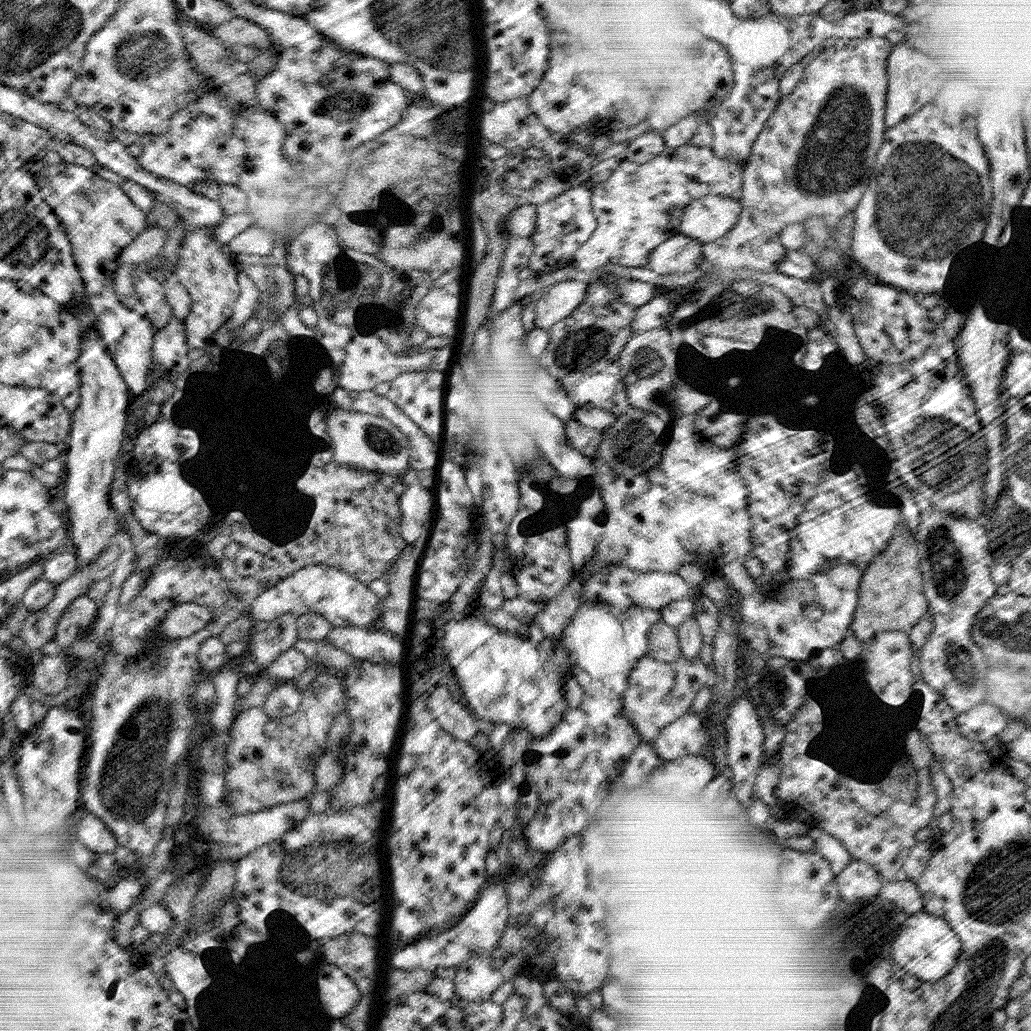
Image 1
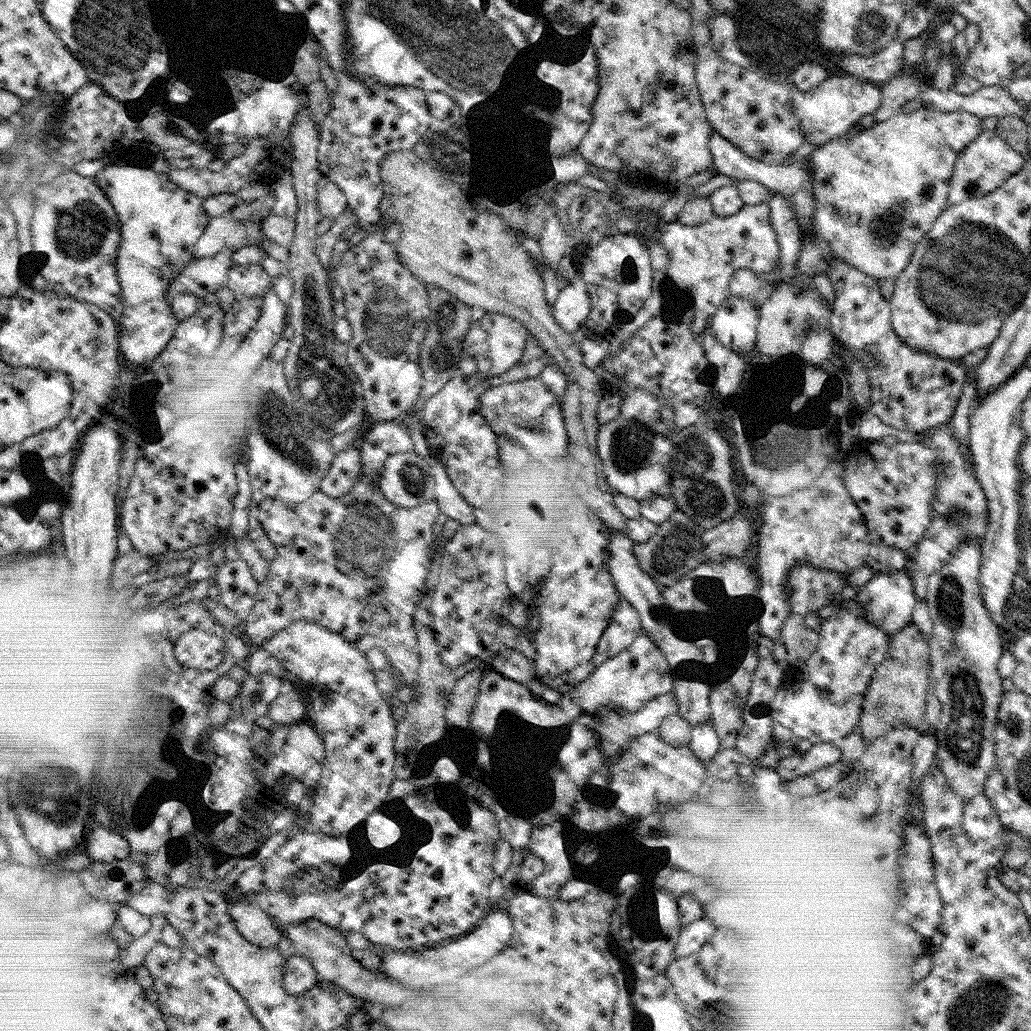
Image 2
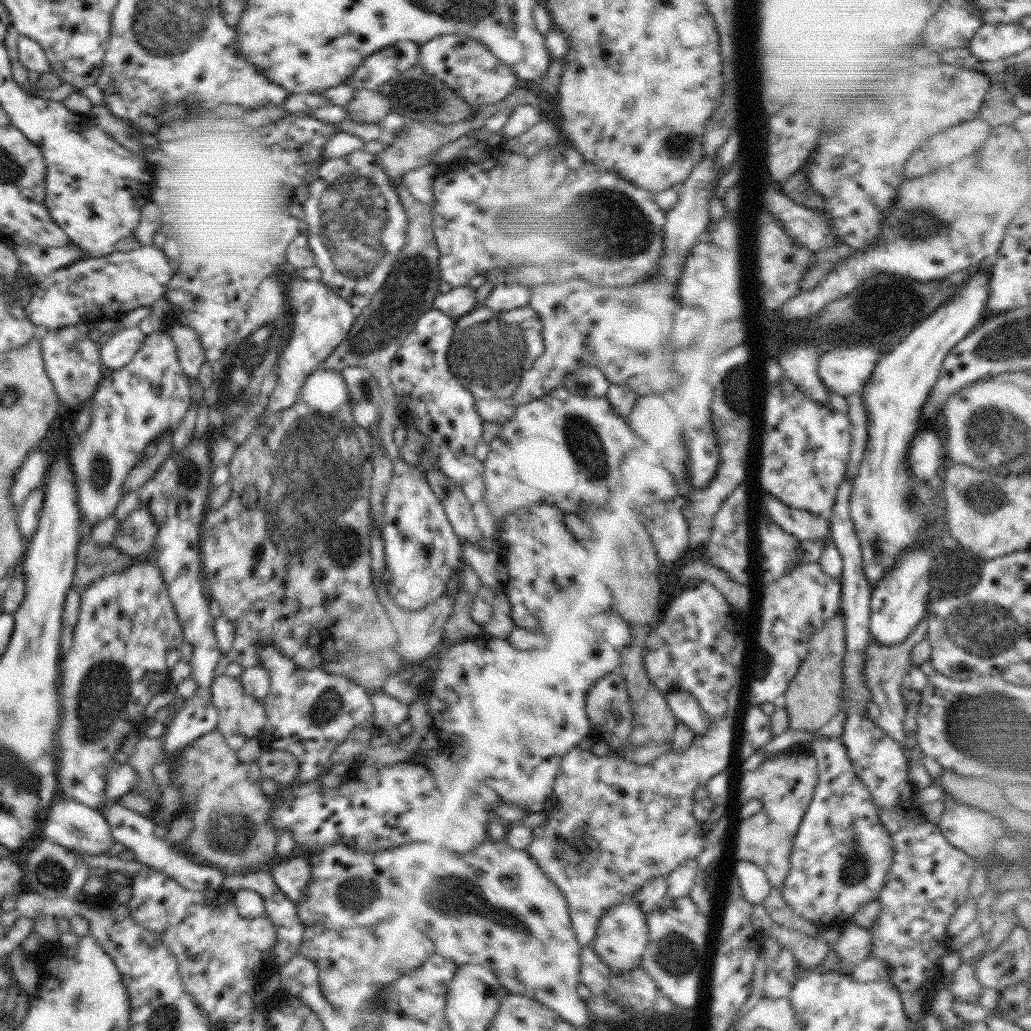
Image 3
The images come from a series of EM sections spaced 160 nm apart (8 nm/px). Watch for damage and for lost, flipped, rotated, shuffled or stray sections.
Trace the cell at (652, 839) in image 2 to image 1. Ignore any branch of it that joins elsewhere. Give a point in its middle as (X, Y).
(684, 780)

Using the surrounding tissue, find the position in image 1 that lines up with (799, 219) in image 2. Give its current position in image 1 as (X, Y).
(748, 156)

